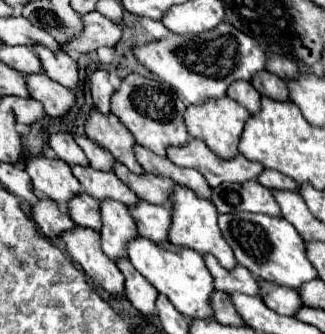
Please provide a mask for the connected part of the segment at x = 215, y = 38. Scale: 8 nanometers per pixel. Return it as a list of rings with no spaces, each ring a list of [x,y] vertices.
[[[220,23],[212,31],[198,35],[170,33],[160,41],[132,47],[132,53],[150,73],[168,83],[188,103],[202,103],[206,97],[224,97],[232,81],[250,81],[252,75],[264,71],[266,65],[266,53],[258,47],[258,43],[228,23]]]

